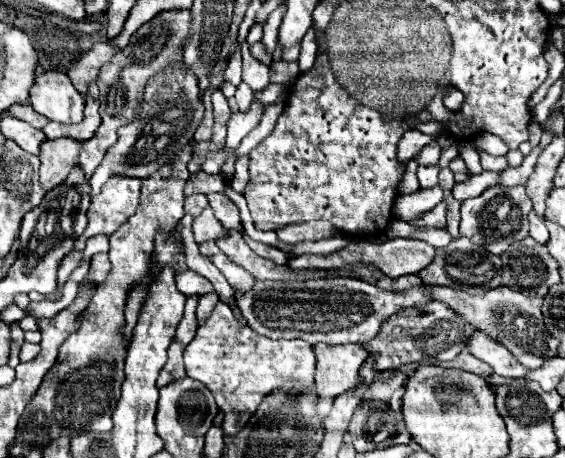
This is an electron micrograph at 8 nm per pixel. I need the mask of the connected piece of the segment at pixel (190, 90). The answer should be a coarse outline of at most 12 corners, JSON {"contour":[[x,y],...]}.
{"contour":[[184,66],[156,74],[136,120],[90,178],[148,178],[178,158],[204,114]]}

